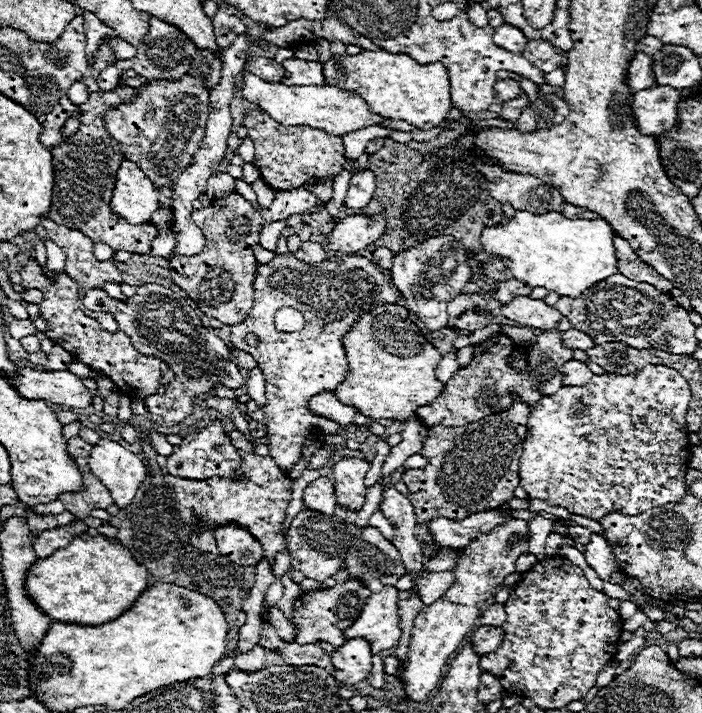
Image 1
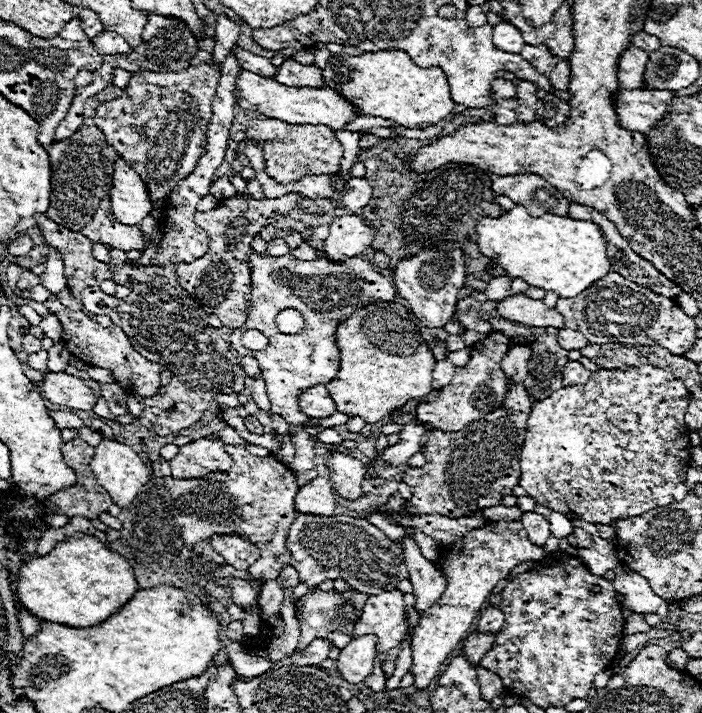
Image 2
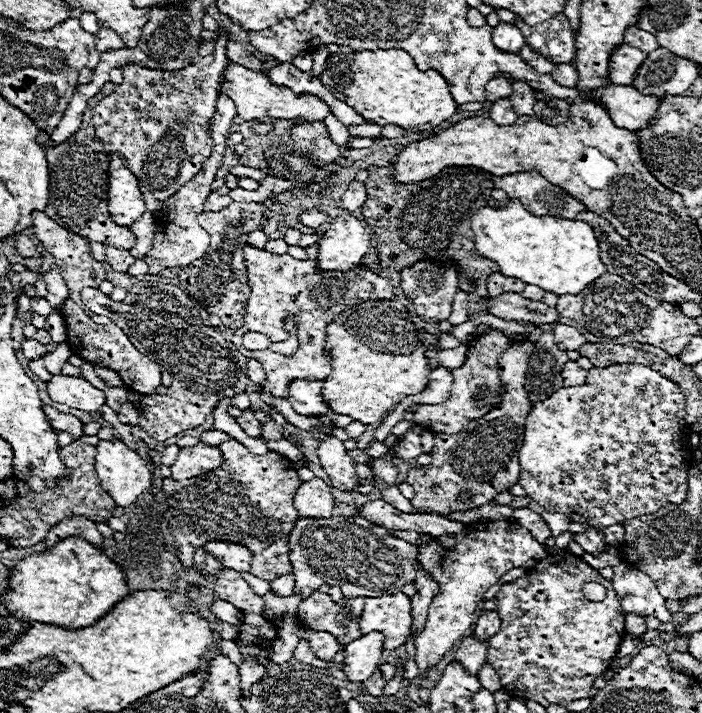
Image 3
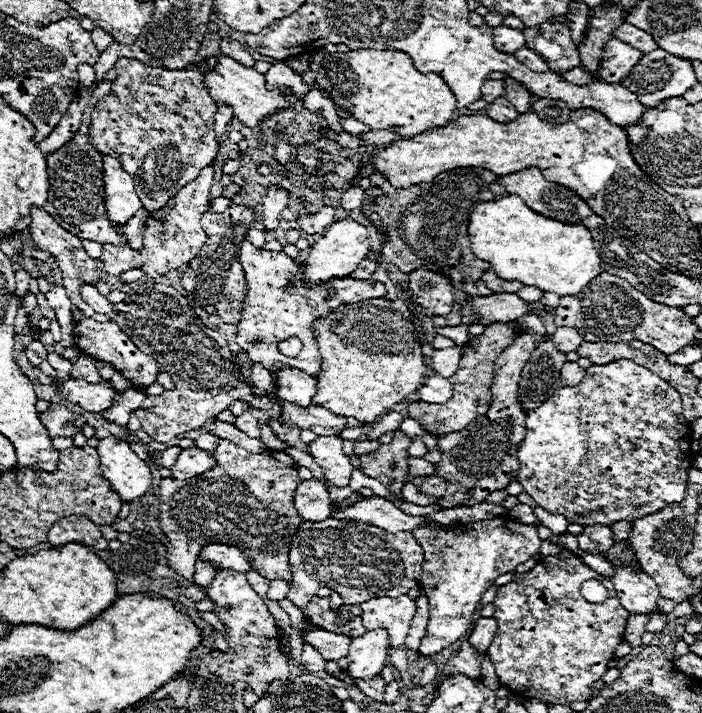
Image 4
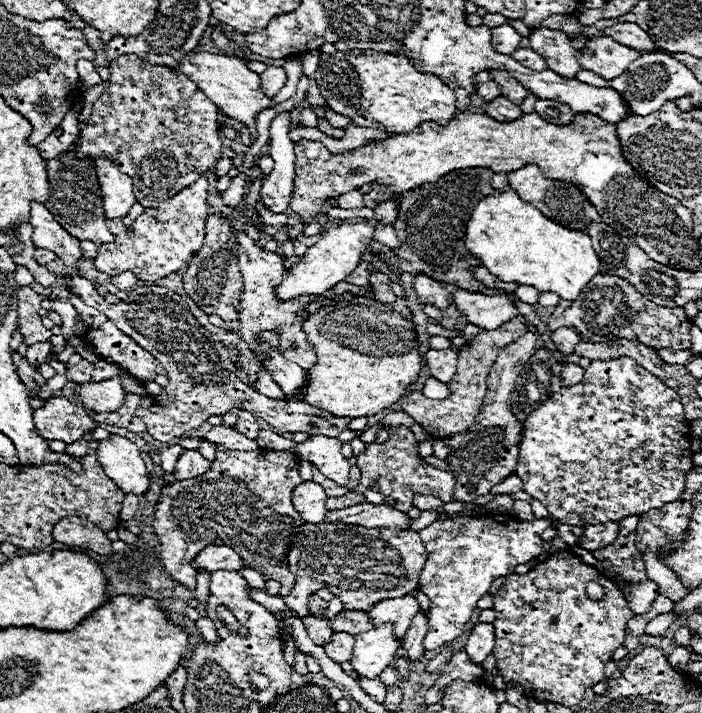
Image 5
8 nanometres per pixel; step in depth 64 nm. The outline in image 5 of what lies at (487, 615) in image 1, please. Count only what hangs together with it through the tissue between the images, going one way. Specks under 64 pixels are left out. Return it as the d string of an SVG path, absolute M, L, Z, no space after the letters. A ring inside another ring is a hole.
M478 622L466 642L466 654L474 664L482 664L488 656L488 652L492 652L494 648L494 626L492 624L484 624Z

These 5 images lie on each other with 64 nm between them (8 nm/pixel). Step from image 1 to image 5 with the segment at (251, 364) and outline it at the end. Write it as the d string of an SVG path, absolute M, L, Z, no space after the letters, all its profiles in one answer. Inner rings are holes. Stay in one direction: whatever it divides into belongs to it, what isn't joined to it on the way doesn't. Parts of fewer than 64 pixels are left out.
M260 368L256 376L258 376L258 378L256 378L256 382L258 382L258 392L262 392L264 396L270 396L272 400L286 400L286 402L292 400L292 398L288 398L288 396L282 392L282 388L270 378L270 374L268 374L264 368Z

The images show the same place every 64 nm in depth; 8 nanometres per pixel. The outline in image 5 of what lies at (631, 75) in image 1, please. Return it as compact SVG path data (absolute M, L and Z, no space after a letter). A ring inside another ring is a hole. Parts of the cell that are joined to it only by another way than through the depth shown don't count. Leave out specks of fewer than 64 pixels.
M596 36L594 40L588 40L582 50L578 50L580 66L584 70L592 70L594 74L598 74L606 80L622 74L626 70L626 66L630 62L634 62L634 58L638 58L638 56L640 54L636 50L618 44L608 36L604 36L604 38Z

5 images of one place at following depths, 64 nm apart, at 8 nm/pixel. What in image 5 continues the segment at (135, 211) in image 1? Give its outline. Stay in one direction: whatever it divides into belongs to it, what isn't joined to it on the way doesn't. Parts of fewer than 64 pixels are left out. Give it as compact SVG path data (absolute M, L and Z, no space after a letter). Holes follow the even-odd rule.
M94 158L96 176L102 190L104 214L106 218L124 218L130 206L136 202L132 190L132 178L122 174L110 160Z

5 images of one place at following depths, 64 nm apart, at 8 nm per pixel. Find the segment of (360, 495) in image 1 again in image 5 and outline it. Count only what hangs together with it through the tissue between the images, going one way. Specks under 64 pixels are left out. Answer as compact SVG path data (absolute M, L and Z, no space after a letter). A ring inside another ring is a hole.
M310 436L304 442L298 442L294 452L302 458L312 462L328 480L334 480L338 486L348 484L350 462L340 452L338 438L326 436Z

